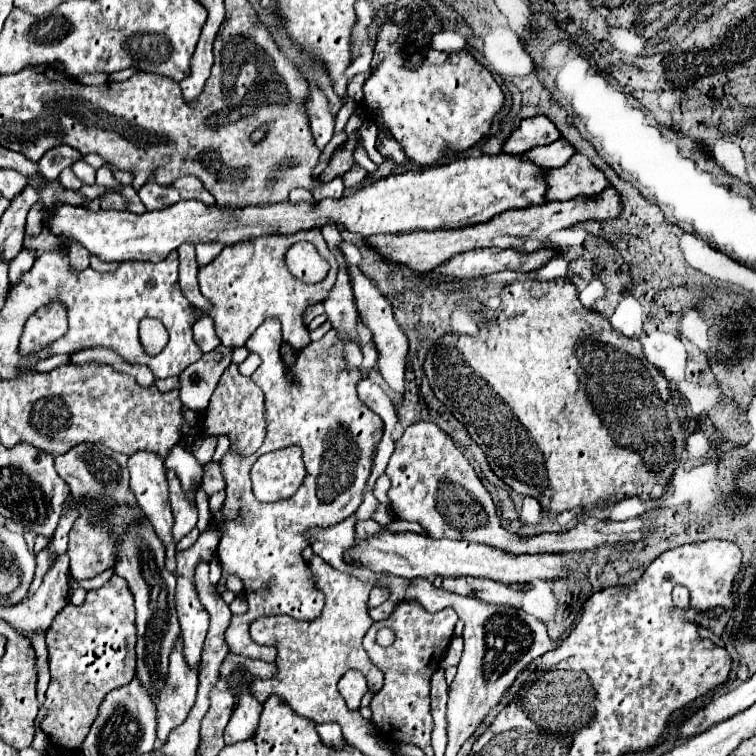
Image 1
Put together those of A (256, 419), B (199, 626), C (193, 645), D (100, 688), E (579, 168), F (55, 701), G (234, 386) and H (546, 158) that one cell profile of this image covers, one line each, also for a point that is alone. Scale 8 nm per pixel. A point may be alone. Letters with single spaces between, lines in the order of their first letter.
A G
B C
D F
E
H

